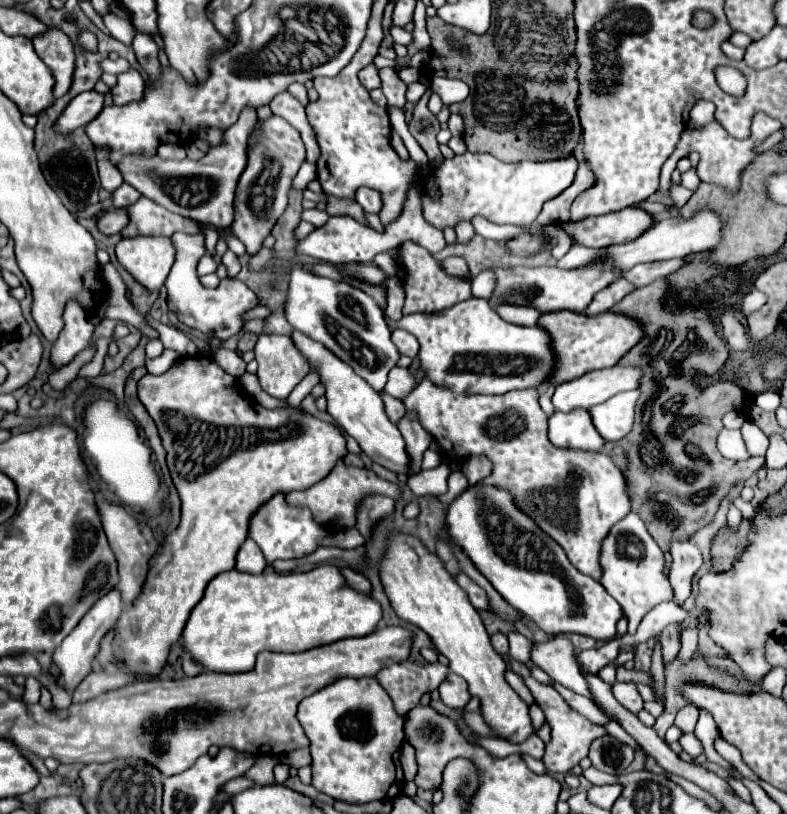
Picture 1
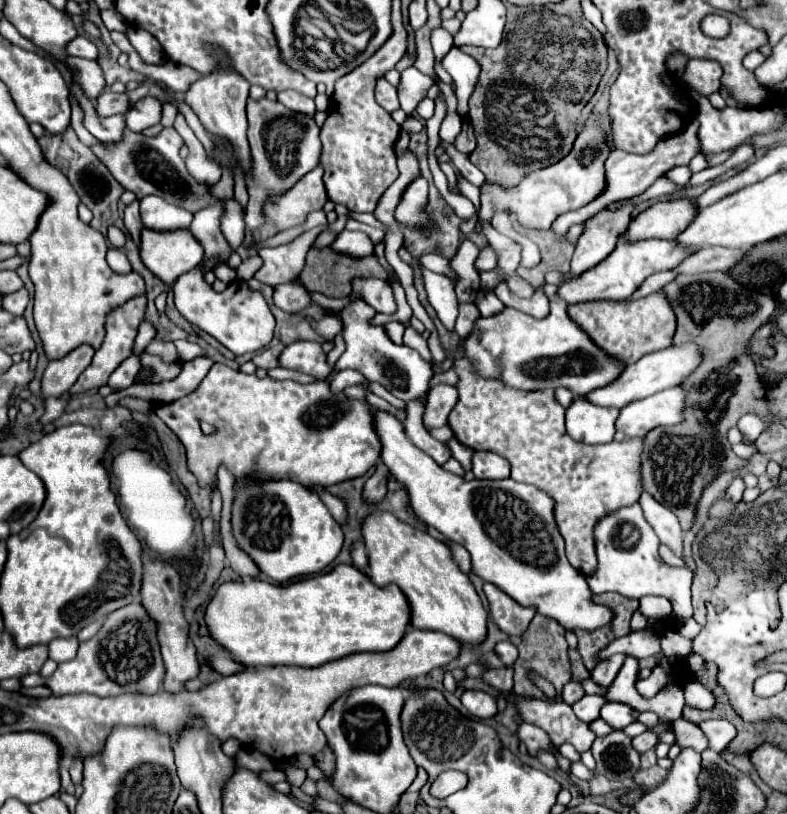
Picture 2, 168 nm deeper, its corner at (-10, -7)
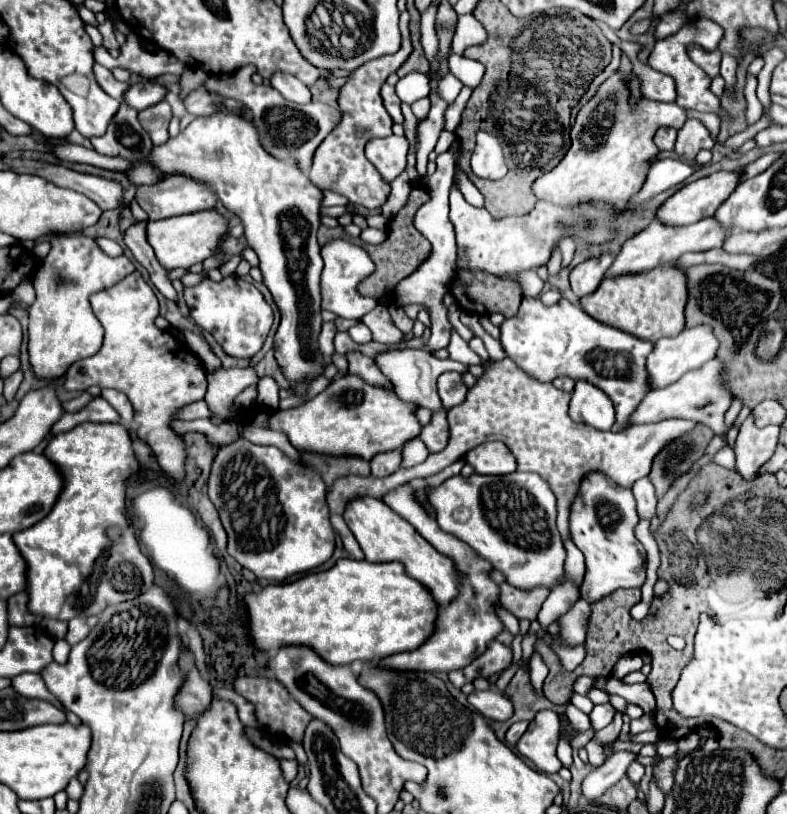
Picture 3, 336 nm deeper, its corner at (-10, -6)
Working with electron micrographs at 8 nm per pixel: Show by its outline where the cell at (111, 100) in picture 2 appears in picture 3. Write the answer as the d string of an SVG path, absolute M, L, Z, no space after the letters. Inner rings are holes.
M141 80L127 90L125 102L135 110L145 110L149 106L155 106L155 102L163 100L165 96L167 96L167 86L155 80Z

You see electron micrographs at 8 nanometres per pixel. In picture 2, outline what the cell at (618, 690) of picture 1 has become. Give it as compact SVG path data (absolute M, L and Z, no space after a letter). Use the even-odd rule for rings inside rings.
M607 701L601 709L601 719L605 719L615 729L625 729L629 723L637 719L637 715L639 711L635 711L631 705L617 701Z

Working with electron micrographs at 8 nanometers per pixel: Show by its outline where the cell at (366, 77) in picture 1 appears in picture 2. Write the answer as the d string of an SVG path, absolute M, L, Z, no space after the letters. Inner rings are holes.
M385 77L377 79L377 87L375 87L375 99L377 103L385 109L385 111L395 111L399 107L399 99L397 99L397 89L385 81Z

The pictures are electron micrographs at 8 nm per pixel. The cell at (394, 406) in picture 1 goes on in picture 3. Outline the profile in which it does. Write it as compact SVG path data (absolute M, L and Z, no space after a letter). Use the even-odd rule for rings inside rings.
M351 350L351 352L347 352L347 362L349 362L349 374L361 376L369 384L389 388L389 380L381 374L381 370L377 370L377 364L373 362L373 358L369 358L357 350Z

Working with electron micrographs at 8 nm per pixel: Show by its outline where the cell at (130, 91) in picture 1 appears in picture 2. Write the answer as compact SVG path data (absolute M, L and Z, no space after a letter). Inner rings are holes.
M145 95L139 101L135 101L133 107L127 111L127 127L131 131L143 131L145 127L159 123L159 119L161 119L161 101L151 95Z

